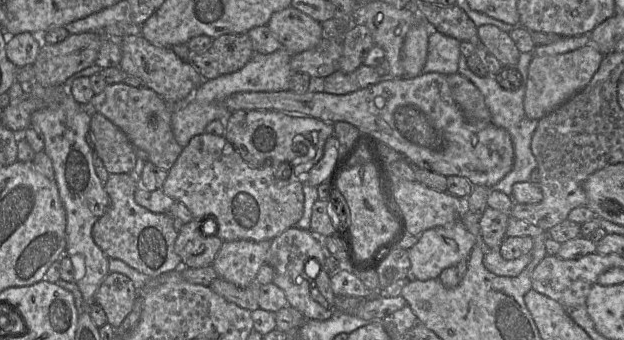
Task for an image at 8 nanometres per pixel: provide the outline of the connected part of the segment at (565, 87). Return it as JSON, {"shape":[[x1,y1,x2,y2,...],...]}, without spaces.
{"shape":[[589,43,579,49,554,56,533,56,528,67,524,111,529,119,539,120,585,88,598,70,604,55]]}

